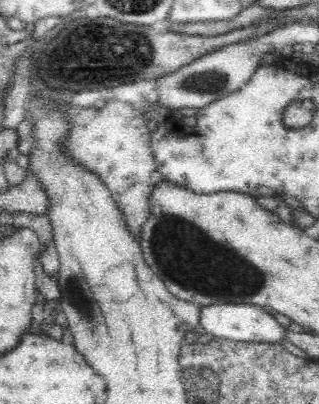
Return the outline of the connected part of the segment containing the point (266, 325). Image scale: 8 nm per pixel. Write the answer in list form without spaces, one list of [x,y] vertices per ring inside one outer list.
[[[248,304],[208,305],[208,307],[202,307],[200,315],[198,315],[198,325],[204,329],[204,333],[208,333],[214,338],[235,342],[279,343],[284,341],[284,333],[287,331],[276,321],[274,316],[265,312],[265,309]]]

